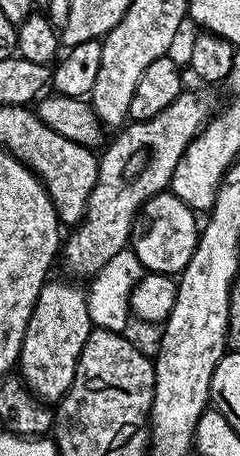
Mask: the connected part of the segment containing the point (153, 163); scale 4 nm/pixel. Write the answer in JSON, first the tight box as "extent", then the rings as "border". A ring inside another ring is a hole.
{"extent":[61,88,220,278],"border":[[[197,88],[201,89],[182,90],[179,98],[153,119],[126,124],[104,153],[102,150],[98,158],[99,179],[91,191],[84,219],[62,244],[61,260],[70,276],[92,278],[112,256],[128,248],[138,210],[147,199],[170,186],[183,151],[220,106],[216,93],[209,90],[212,88]]]}

